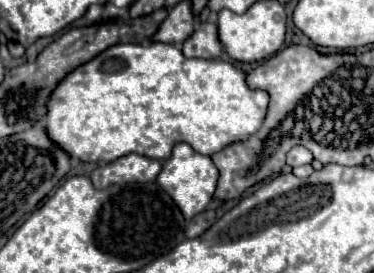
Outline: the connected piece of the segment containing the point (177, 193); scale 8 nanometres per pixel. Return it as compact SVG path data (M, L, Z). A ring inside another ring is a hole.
M181 142L173 148L171 158L163 164L163 170L157 178L157 182L177 202L177 206L185 214L185 218L193 218L195 214L203 212L205 206L211 202L215 188L217 188L217 178L219 178L219 170L213 164L213 160L209 156L195 152L189 144Z

